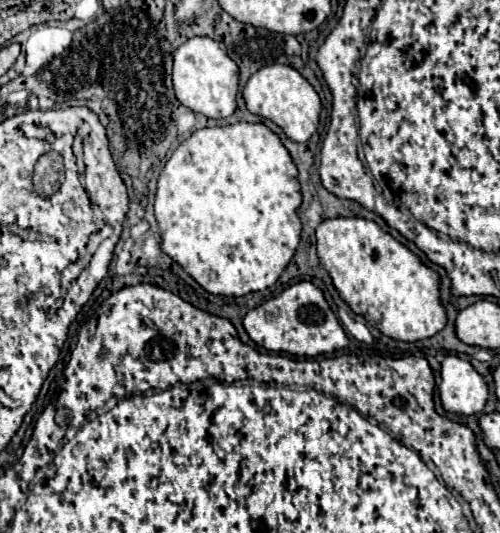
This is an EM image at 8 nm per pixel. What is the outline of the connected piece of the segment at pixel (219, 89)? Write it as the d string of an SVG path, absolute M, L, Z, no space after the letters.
M192 37L174 51L172 81L176 99L196 113L202 113L212 119L224 119L230 117L236 109L238 91L236 63L210 37Z

